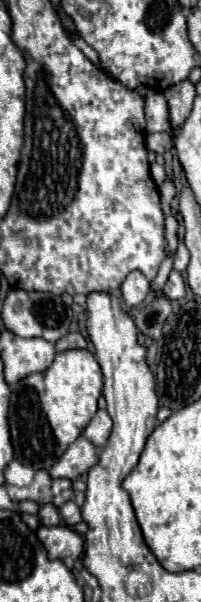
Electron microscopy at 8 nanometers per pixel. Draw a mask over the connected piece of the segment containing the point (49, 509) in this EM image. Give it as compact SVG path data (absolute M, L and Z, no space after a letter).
M42 505L40 507L40 513L38 513L38 519L42 525L50 527L50 525L60 525L60 515L58 515L58 509L54 505Z

